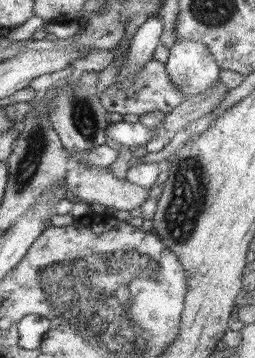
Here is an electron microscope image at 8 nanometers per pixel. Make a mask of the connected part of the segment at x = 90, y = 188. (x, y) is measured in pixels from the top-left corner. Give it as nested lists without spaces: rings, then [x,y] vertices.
[[[71,165],[64,178],[64,188],[68,196],[76,201],[116,208],[133,210],[140,208],[150,198],[149,189],[117,178],[109,169]]]

